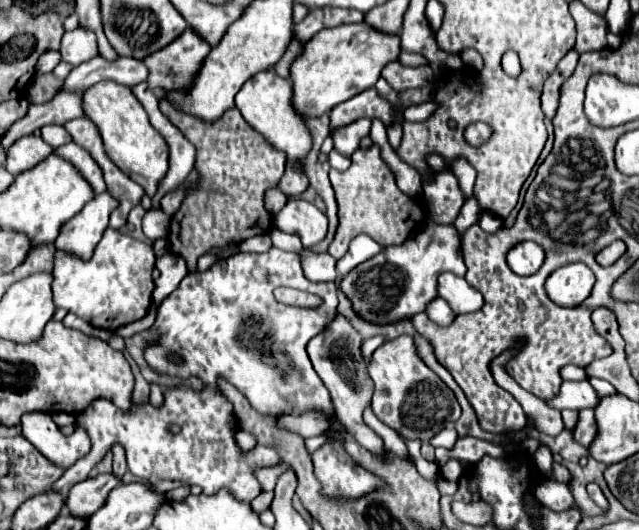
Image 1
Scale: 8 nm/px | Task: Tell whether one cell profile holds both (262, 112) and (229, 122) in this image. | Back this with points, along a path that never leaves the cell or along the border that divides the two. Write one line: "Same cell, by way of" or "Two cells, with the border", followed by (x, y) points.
Two cells, with the border (235, 106), (242, 113), (242, 117), (274, 149), (282, 152), (283, 156), (285, 156), (285, 173), (278, 184)

